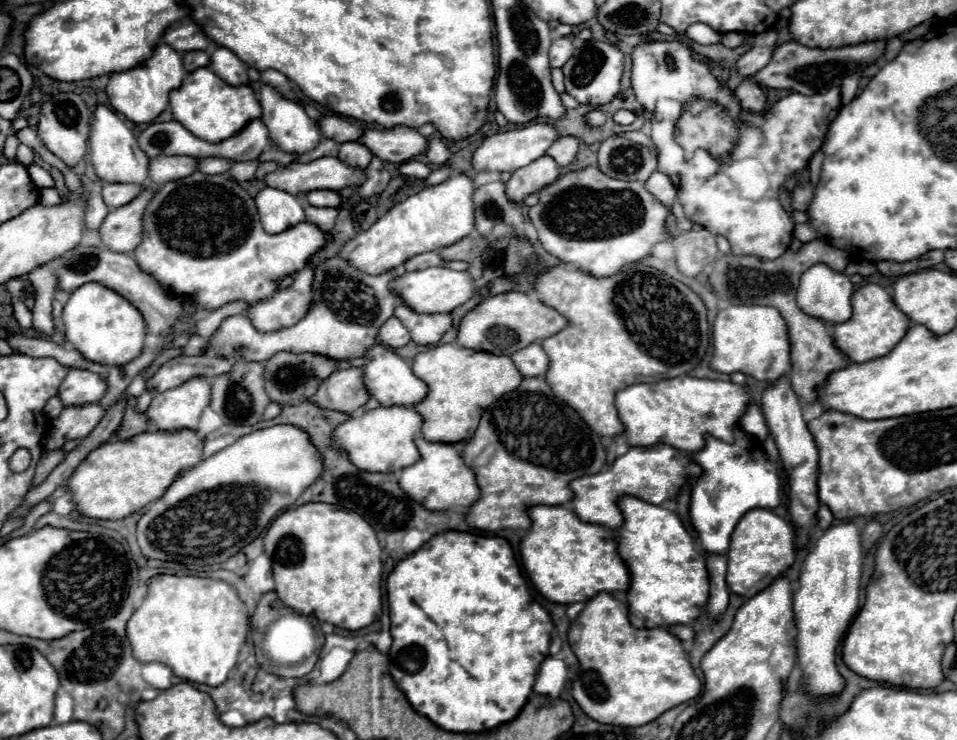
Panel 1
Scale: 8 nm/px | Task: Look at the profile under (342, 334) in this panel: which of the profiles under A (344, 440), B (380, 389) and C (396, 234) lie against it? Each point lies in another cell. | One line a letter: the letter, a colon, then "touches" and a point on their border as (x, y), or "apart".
A: apart
B: touches (371, 347)
C: touches (362, 270)

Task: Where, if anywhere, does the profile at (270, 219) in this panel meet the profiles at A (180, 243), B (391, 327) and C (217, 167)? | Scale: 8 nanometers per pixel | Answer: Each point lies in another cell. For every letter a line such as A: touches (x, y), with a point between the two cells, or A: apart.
A: touches (263, 227)
B: apart
C: apart

